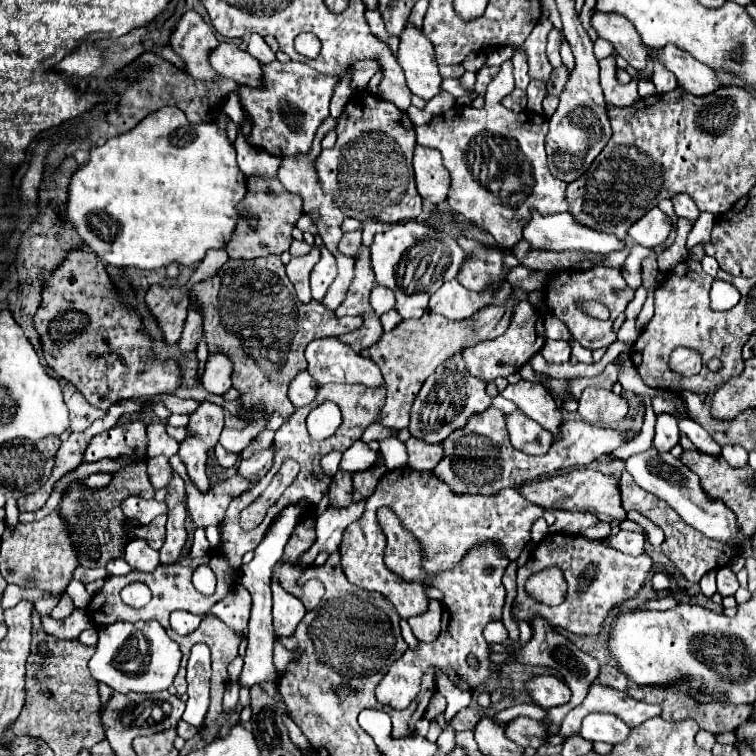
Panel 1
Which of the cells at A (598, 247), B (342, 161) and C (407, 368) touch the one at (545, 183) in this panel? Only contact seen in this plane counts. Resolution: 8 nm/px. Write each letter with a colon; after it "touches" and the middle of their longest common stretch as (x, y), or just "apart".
A: touches (541, 215)
B: touches (415, 134)
C: apart

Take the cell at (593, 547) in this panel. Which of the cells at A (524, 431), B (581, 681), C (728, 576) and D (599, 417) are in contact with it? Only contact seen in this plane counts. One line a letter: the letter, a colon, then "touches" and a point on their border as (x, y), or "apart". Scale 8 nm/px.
A: apart
B: touches (543, 622)
C: apart
D: apart

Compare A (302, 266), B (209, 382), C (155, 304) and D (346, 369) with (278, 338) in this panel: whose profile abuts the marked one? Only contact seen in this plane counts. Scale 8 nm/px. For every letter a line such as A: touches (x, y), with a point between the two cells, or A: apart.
A: touches (294, 288)
B: touches (231, 364)
C: touches (188, 296)
D: touches (308, 344)

